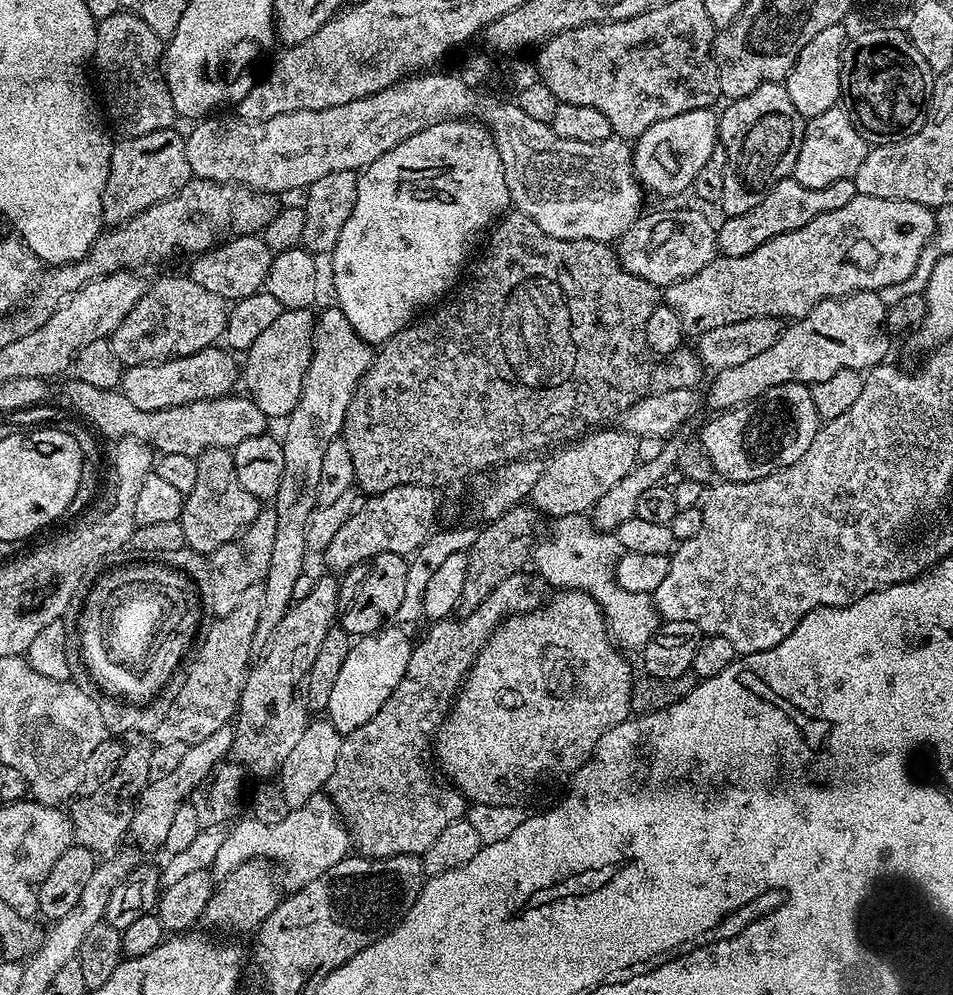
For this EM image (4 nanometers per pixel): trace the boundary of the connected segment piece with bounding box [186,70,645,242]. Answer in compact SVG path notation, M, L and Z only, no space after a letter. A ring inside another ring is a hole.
M434 71L413 74L386 90L375 92L373 96L358 98L342 106L330 106L326 110L298 110L278 114L278 118L254 121L239 118L220 121L212 120L216 118L201 119L191 125L192 133L186 136L186 158L190 158L192 175L197 180L213 180L215 184L226 185L243 184L246 188L273 194L292 192L295 188L307 190L311 184L318 182L318 178L326 178L326 174L334 174L338 170L359 173L382 158L382 154L394 150L398 142L406 142L406 138L418 134L418 130L429 124L461 114L478 114L498 146L509 201L515 211L525 212L534 223L542 226L542 230L546 230L546 234L563 240L616 242L641 217L645 193L633 171L633 149L623 139L570 142L566 138L558 138L551 124L530 118L530 114L526 114L526 110L519 108L515 102L503 104L488 96L476 97L477 89L471 88L463 76L447 76L444 72Z

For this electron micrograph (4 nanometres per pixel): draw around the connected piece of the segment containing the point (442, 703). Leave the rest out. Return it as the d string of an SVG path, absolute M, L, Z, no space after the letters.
M528 570L510 574L505 581L499 582L490 594L470 613L459 618L437 620L432 629L425 634L424 640L415 641L410 662L406 666L406 674L398 686L394 686L394 694L382 702L382 710L370 718L370 722L362 722L358 730L347 733L340 741L338 758L334 762L334 774L330 774L326 795L332 799L332 805L340 813L341 820L348 830L351 843L359 855L370 860L385 860L398 854L420 856L450 826L450 822L461 819L466 812L466 800L455 788L432 777L428 764L424 761L424 747L436 735L436 729L444 721L456 693L460 691L468 669L476 661L476 655L488 641L493 632L507 616L517 612L531 612L533 608L545 603L549 595L549 585L541 576Z

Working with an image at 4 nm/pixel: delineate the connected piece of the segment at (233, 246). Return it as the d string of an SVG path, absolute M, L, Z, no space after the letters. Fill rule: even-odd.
M233 235L232 240L217 243L215 246L191 257L192 265L186 268L186 274L198 286L210 290L210 294L218 294L226 302L235 302L242 298L250 298L263 289L266 278L270 274L273 253L266 246L263 235Z

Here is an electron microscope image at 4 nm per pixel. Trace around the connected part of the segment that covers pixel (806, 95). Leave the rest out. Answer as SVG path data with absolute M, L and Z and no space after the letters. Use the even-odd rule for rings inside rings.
M843 23L826 26L826 30L814 34L814 38L802 46L788 79L783 81L786 94L790 94L790 102L794 102L794 110L798 110L805 121L813 120L818 114L826 114L826 110L841 103L842 62L846 41L850 36L844 27Z

